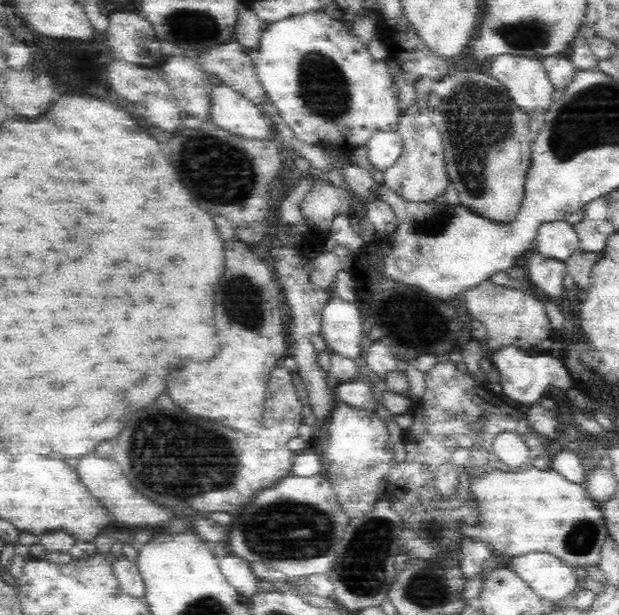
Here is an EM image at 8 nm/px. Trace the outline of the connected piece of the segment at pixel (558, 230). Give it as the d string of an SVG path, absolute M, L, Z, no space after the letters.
M562 219L542 222L536 228L531 247L548 258L565 262L579 248L578 235Z

